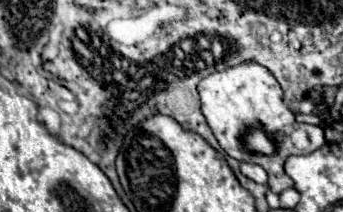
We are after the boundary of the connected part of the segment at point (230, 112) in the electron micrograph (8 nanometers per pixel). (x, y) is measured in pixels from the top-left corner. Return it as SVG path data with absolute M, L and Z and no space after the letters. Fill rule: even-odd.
M244 61L236 67L224 69L210 73L198 83L198 95L202 101L202 115L206 117L210 129L214 129L214 135L220 143L220 147L234 159L238 161L248 161L248 163L258 163L262 165L272 177L268 179L268 185L274 193L280 193L284 189L294 187L292 179L284 175L284 161L290 155L308 155L316 149L320 149L326 139L324 139L324 129L318 125L308 125L308 123L298 123L294 111L284 103L282 97L282 87L276 81L276 77L260 63L256 61ZM262 125L276 143L276 155L260 155L260 153L248 153L242 149L242 133L250 127Z

